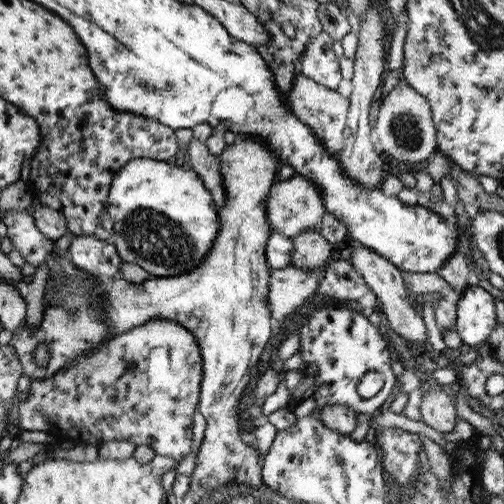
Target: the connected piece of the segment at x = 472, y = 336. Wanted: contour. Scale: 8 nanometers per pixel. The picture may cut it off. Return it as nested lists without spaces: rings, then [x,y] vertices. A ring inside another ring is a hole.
[[[469,283],[467,288],[463,289],[461,297],[454,302],[455,332],[462,344],[475,349],[487,339],[497,324],[493,302],[493,296],[476,284]]]

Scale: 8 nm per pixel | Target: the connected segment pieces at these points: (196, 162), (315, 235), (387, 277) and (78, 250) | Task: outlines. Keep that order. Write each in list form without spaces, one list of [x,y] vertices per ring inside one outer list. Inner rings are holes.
[[[191,139],[187,148],[191,169],[199,175],[207,192],[211,193],[211,201],[215,203],[215,207],[223,207],[225,189],[217,165],[217,156],[211,155],[206,150],[206,145],[196,139]]]
[[[307,230],[291,238],[293,253],[291,253],[291,264],[293,268],[309,270],[321,268],[330,258],[334,246],[330,245],[318,230]]]
[[[346,243],[345,246],[351,266],[359,272],[361,278],[364,280],[364,284],[369,286],[369,291],[375,294],[377,304],[383,310],[381,316],[387,318],[389,328],[395,334],[401,336],[401,338],[405,338],[405,340],[421,346],[427,340],[425,324],[423,323],[423,319],[421,319],[418,306],[413,303],[413,298],[408,294],[407,289],[405,289],[405,283],[401,279],[399,269],[395,268],[390,262],[387,262],[383,256],[371,252],[371,250],[363,248],[361,245]]]
[[[90,234],[74,235],[65,255],[75,267],[100,278],[117,275],[122,263],[113,243]]]

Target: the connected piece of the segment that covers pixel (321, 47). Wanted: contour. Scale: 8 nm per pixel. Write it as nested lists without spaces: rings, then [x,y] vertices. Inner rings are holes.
[[[323,30],[311,38],[299,57],[299,72],[321,86],[336,90],[342,77],[338,58],[331,49],[332,42],[331,35]]]

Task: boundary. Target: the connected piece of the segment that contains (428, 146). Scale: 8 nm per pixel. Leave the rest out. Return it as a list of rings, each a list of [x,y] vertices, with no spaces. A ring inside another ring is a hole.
[[[397,84],[391,92],[388,92],[387,96],[384,96],[381,98],[382,102],[380,103],[380,107],[378,108],[378,116],[375,120],[373,120],[373,128],[372,128],[372,135],[373,138],[372,142],[374,147],[377,149],[377,152],[381,155],[381,158],[384,156],[387,156],[389,159],[397,160],[400,165],[404,165],[408,162],[418,162],[420,164],[425,163],[427,159],[430,158],[431,154],[435,152],[436,150],[436,141],[435,141],[435,131],[433,128],[433,122],[429,119],[431,117],[429,106],[427,105],[427,102],[417,93],[413,88],[410,88],[406,84]]]

